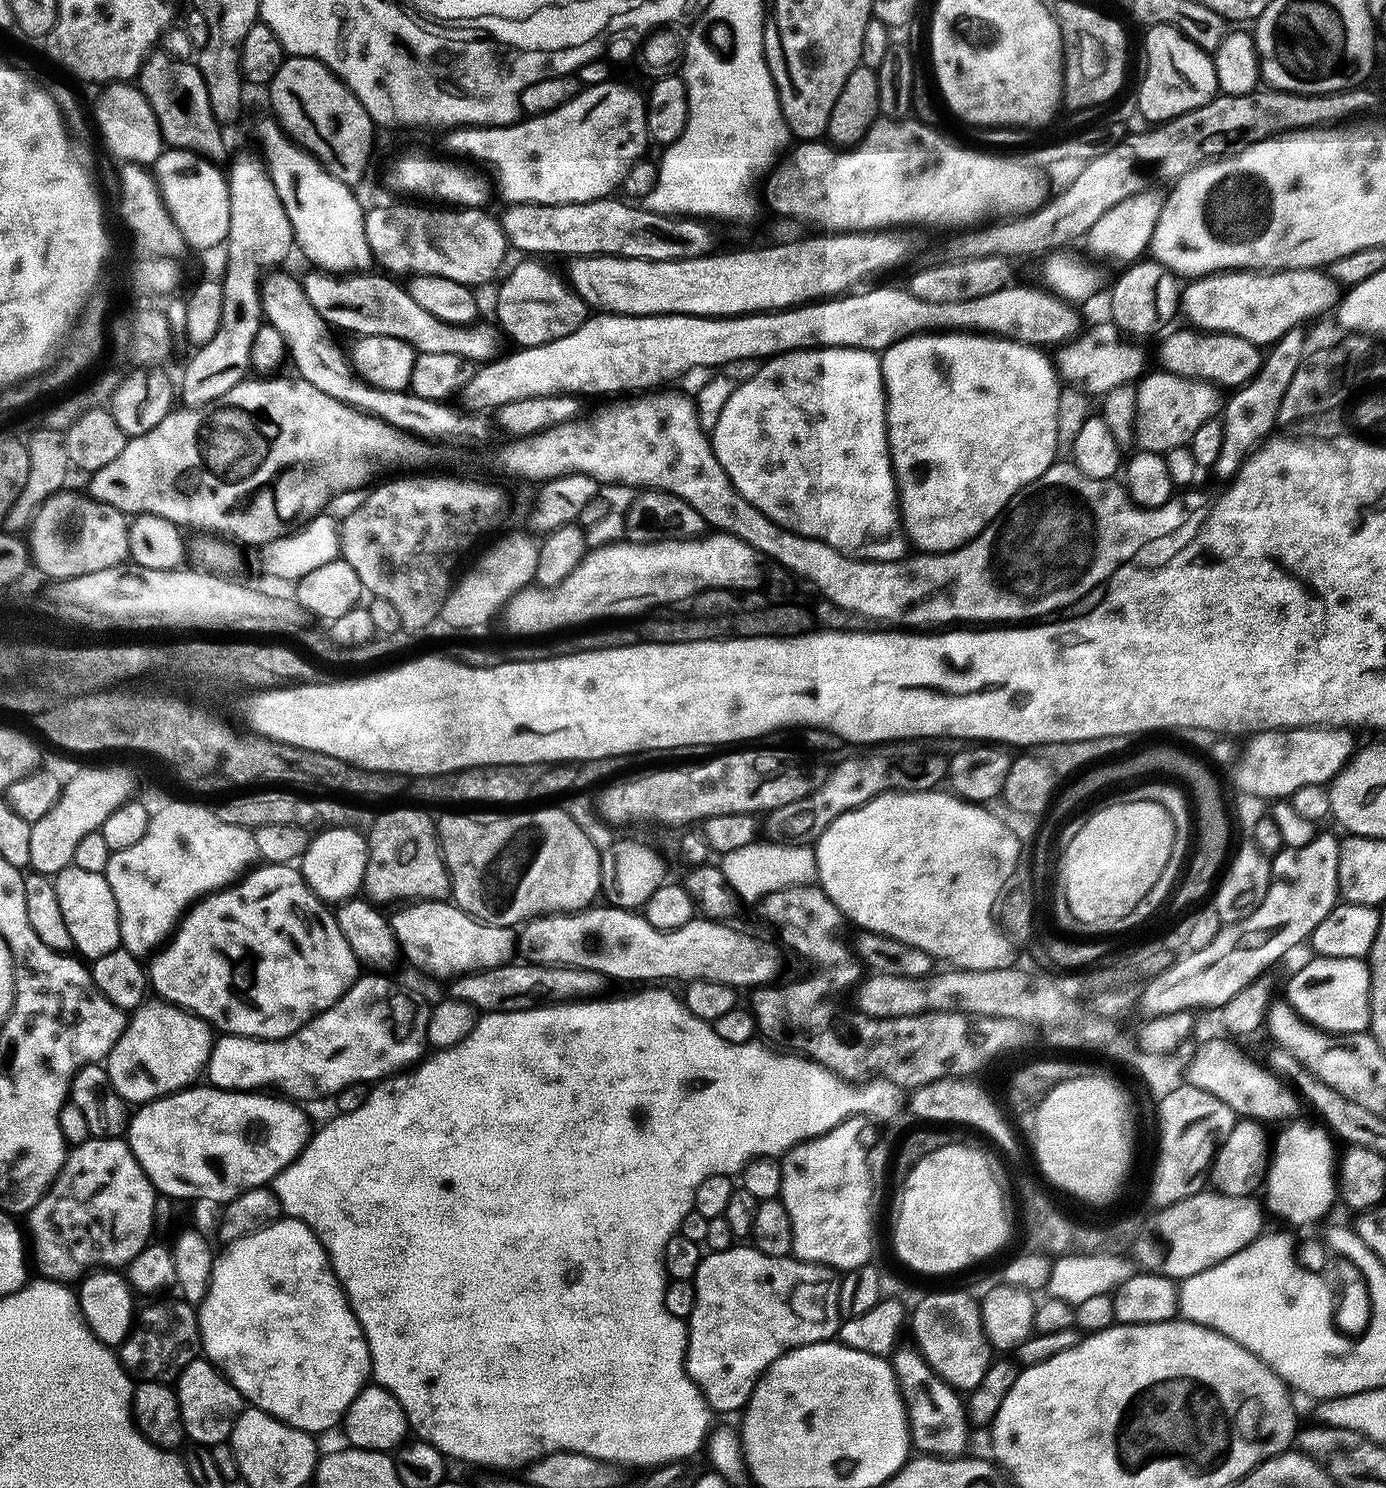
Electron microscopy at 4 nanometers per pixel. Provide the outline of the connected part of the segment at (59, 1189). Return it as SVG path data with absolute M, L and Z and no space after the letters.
M90 1138L75 1145L56 1181L26 1216L29 1226L36 1231L34 1262L40 1266L39 1275L49 1280L76 1282L93 1270L120 1270L128 1266L153 1239L157 1195L127 1139Z

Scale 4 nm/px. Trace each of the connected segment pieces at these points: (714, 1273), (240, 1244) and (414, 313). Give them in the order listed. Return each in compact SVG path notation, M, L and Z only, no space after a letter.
M734 1246L725 1252L708 1252L701 1259L696 1271L696 1301L694 1310L688 1315L688 1355L684 1357L684 1366L688 1370L688 1377L692 1379L698 1387L700 1393L706 1398L706 1402L712 1407L713 1413L736 1412L747 1405L748 1399L752 1397L752 1391L756 1389L756 1383L760 1381L765 1370L768 1369L778 1358L782 1358L790 1349L801 1348L807 1344L822 1344L831 1341L840 1330L840 1307L838 1306L838 1290L840 1289L840 1276L837 1269L827 1268L824 1264L810 1264L807 1260L798 1260L791 1255L787 1256L767 1256L756 1249L755 1246L740 1248Z
M281 1218L274 1221L273 1224L260 1228L257 1232L231 1241L225 1248L228 1249L216 1256L212 1267L208 1296L198 1305L203 1355L224 1373L224 1377L240 1391L240 1395L251 1407L260 1408L266 1414L303 1432L318 1434L322 1430L337 1427L343 1421L350 1402L354 1402L354 1398L358 1398L358 1394L369 1383L372 1374L372 1359L362 1326L342 1290L340 1279L334 1274L332 1263L328 1260L322 1242L316 1237L314 1230L310 1230L310 1226L306 1226L301 1220Z
M312 270L302 276L302 283L314 309L318 310L321 318L335 328L345 328L348 332L357 332L357 337L363 336L389 336L390 338L402 338L406 343L412 345L417 353L429 352L430 354L458 354L464 360L473 362L487 362L493 359L496 348L496 336L487 332L481 326L463 326L442 322L442 318L434 318L430 310L422 310L418 302L414 302L411 291L407 287L395 284L397 282L391 275L381 274L376 270L352 270L347 274L337 274L331 270Z

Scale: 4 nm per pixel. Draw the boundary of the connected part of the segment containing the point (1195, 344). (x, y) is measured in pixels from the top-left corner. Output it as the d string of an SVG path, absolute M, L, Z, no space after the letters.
M1169 331L1163 337L1165 340L1160 344L1159 364L1163 371L1191 380L1205 380L1207 384L1215 384L1221 390L1235 390L1253 380L1260 372L1261 349L1246 338L1238 338L1229 332L1187 331Z

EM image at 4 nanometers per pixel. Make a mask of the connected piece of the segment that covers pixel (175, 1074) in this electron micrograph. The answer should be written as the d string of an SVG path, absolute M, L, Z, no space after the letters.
M159 998L149 999L128 1016L128 1025L110 1050L106 1061L110 1082L114 1082L114 1090L118 1090L120 1097L132 1106L160 1100L171 1092L182 1092L185 1088L195 1085L199 1076L201 1079L202 1073L208 1067L213 1043L213 1029L204 1020L199 1020L197 1016L173 1004L166 1004Z

